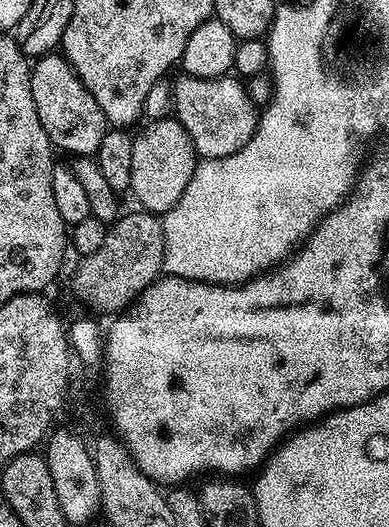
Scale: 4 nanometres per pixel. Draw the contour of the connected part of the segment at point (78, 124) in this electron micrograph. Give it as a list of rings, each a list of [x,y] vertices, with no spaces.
[[[60,52],[48,53],[32,62],[31,95],[35,99],[35,111],[39,111],[39,123],[47,131],[49,141],[58,150],[61,149],[73,157],[93,157],[103,143],[107,131],[107,122],[103,107],[95,103],[95,95],[83,87],[83,83],[73,72],[71,63]]]

